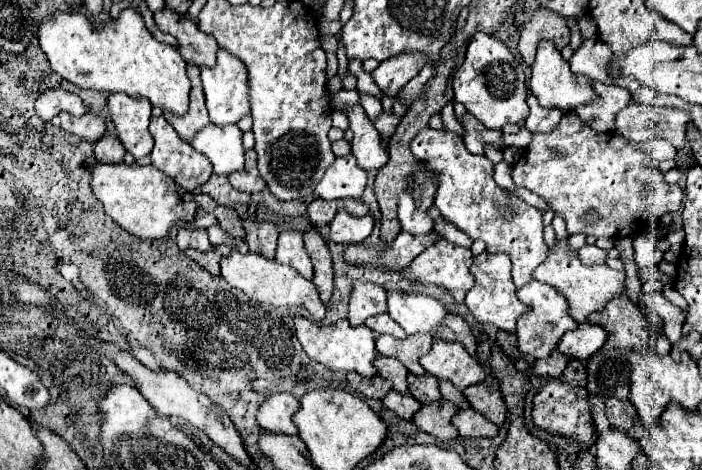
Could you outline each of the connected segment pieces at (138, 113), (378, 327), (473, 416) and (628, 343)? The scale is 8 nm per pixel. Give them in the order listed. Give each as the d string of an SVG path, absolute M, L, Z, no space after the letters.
M110 94L106 108L126 152L136 160L148 156L154 146L152 134L148 132L150 102L144 98L128 98L128 94Z
M382 314L382 316L374 316L374 318L368 318L364 322L368 328L372 328L374 332L378 334L390 334L390 336L396 336L400 340L406 338L404 330L400 326L396 326L396 322L392 322L392 318L388 314Z
M474 408L460 410L452 422L462 438L494 438L498 434L498 428L492 422L488 422L482 414L478 414Z
M620 294L614 300L610 300L606 304L606 308L602 312L598 312L598 314L592 314L588 318L588 322L604 326L606 332L608 332L608 338L606 338L604 346L586 360L586 374L588 374L586 390L592 396L604 396L604 398L614 396L614 398L628 400L628 386L630 386L630 382L628 382L628 374L630 374L628 354L632 350L636 350L636 352L652 350L652 346L654 346L652 335L657 335L657 331L660 331L663 326L659 326L653 332L650 324L646 322L646 318L642 316L642 312L638 310L638 306L632 304L626 294Z

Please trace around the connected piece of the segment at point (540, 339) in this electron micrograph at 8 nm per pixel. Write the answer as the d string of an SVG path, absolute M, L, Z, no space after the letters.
M538 280L524 286L524 290L518 292L518 298L520 298L520 302L524 302L530 308L528 314L524 314L520 318L518 328L516 328L518 350L524 352L524 354L530 354L534 358L548 358L550 352L558 346L564 332L578 328L576 320L568 312L568 302L560 292L556 292L556 288L552 288L548 284L542 284Z

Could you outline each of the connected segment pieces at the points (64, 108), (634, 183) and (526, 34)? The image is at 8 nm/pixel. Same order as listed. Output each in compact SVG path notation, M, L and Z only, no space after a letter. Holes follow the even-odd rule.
M46 90L36 100L36 114L44 122L50 122L60 112L68 112L68 114L80 118L86 112L86 108L78 96L64 92L64 90Z
M566 112L560 120L560 124L554 128L552 134L534 134L532 144L524 150L522 158L514 164L512 178L514 184L520 188L528 188L530 192L542 196L552 208L556 216L562 216L568 226L568 234L594 234L594 236L610 236L610 238L631 237L634 238L642 230L638 225L638 232L634 232L634 222L644 222L652 218L660 218L666 212L676 212L682 204L682 188L678 184L668 184L664 182L664 174L656 166L638 166L638 164L628 164L620 160L620 144L624 142L622 136L616 134L600 134L586 126L574 112ZM550 148L556 148L562 152L562 156L550 156ZM588 210L596 210L600 220L598 224L586 226L580 216Z
M540 8L530 22L524 24L524 30L520 34L518 40L518 52L522 54L522 60L532 66L534 56L536 56L536 46L542 40L550 40L554 42L554 46L558 50L562 50L564 46L568 46L570 42L570 28L566 24L566 18L548 10L548 8Z

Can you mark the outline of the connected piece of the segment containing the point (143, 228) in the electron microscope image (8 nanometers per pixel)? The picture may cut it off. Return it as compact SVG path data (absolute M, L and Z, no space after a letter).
M96 164L92 170L94 196L104 204L104 212L126 232L140 240L156 240L168 236L176 222L190 224L196 216L196 202L186 202L176 192L172 178L164 176L154 166L126 164Z

